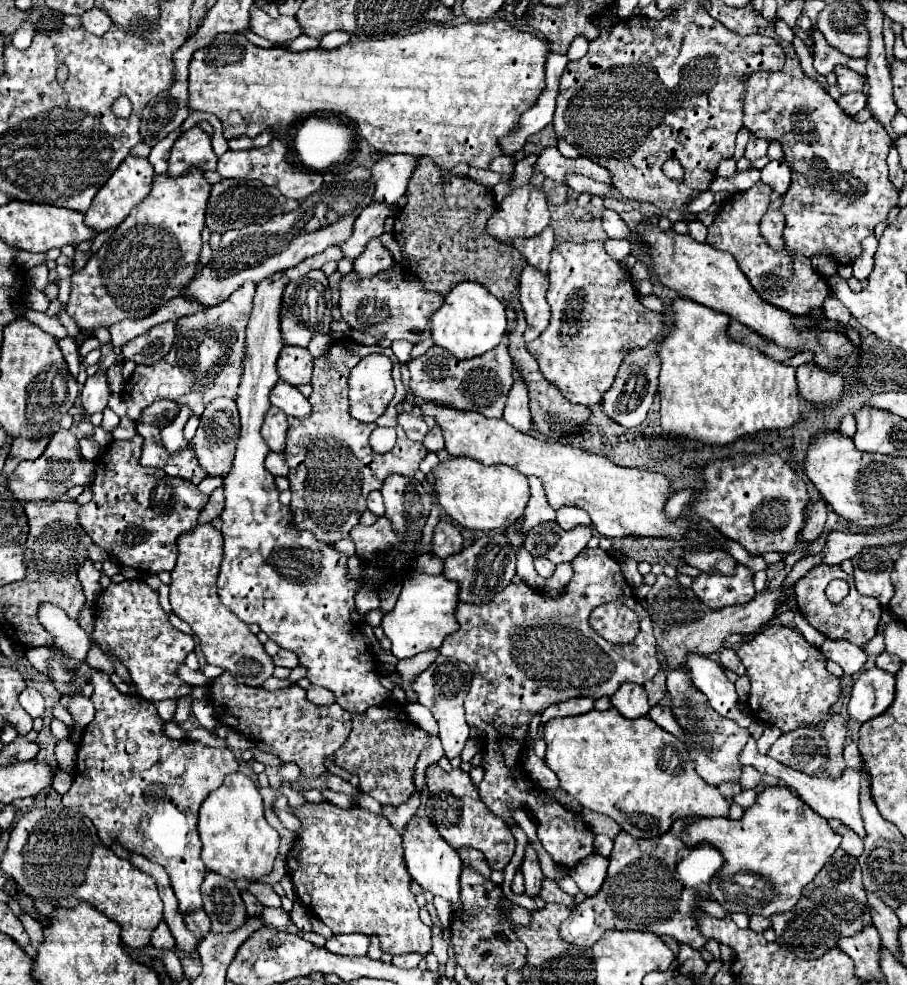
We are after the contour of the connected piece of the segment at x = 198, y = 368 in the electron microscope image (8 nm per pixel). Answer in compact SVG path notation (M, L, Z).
M244 282L238 290L230 294L230 298L226 298L218 306L184 316L176 322L176 342L172 344L172 350L166 354L166 358L150 366L136 366L134 374L124 386L122 400L128 406L130 420L140 418L140 412L156 398L174 400L180 406L190 404L196 416L200 416L206 404L214 398L236 398L242 376L244 332L252 312L254 288L256 284Z

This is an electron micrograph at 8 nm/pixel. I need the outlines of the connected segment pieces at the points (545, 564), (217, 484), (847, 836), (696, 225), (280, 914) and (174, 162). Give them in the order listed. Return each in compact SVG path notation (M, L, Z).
M534 558L534 568L536 568L536 572L538 572L542 578L550 578L550 576L554 574L554 570L556 570L556 566L554 566L552 562L544 560L544 558Z
M204 478L200 484L198 484L198 488L204 492L204 494L212 494L216 488L222 488L224 486L224 480L222 478Z
M840 826L840 828L836 828L834 832L842 836L840 848L844 848L844 850L846 850L848 854L852 854L852 856L860 856L860 854L862 854L864 842L862 842L856 834L852 834L852 830L850 830L848 826Z
M692 220L688 224L688 234L698 242L706 242L706 226L700 220Z
M264 908L264 912L260 912L262 924L264 926L274 926L274 928L286 928L290 916L282 910L282 908Z
M194 126L174 142L168 160L168 174L176 178L186 174L192 166L202 170L216 170L216 162L218 158L212 150L210 134Z

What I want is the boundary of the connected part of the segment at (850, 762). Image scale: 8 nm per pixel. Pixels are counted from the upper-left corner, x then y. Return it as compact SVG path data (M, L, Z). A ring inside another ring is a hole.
M854 742L846 744L846 748L844 748L844 762L846 762L846 766L858 768L858 770L864 766L864 760L862 760L862 756L858 752L858 746Z

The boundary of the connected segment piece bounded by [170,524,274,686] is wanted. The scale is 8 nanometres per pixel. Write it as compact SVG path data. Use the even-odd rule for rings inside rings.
M212 524L194 526L188 534L182 534L176 542L178 560L172 570L170 582L170 606L174 614L188 622L194 634L200 638L200 648L208 664L226 668L238 682L246 686L262 686L274 672L272 658L264 652L264 646L248 630L244 622L236 618L216 594L216 578L222 562L222 534ZM246 658L246 660L244 660Z

